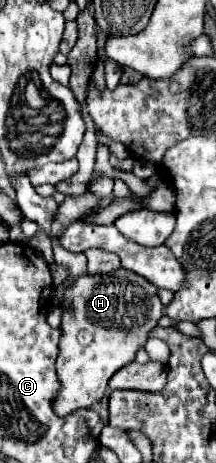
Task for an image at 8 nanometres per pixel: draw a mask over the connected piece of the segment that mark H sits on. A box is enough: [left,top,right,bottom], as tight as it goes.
[53,268,163,416]

